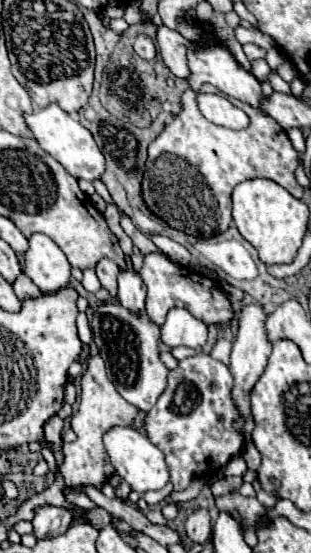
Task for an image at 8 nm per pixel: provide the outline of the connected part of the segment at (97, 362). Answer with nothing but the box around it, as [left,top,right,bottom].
[60,356,138,490]

